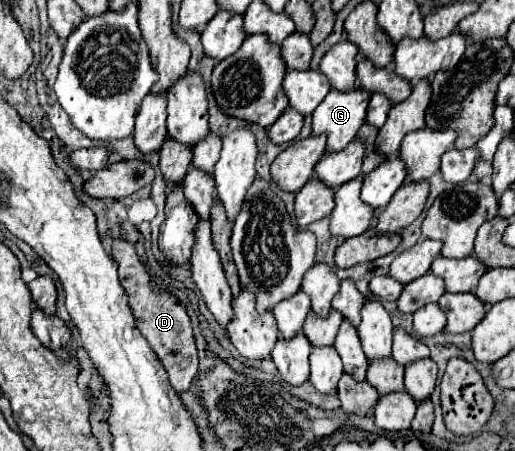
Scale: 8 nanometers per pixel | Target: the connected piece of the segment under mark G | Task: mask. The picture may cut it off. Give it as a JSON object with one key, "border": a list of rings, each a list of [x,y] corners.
{"border":[[[330,90],[326,100],[312,114],[314,134],[328,136],[328,150],[336,152],[356,136],[358,128],[366,122],[366,108],[372,94],[368,90]]]}

